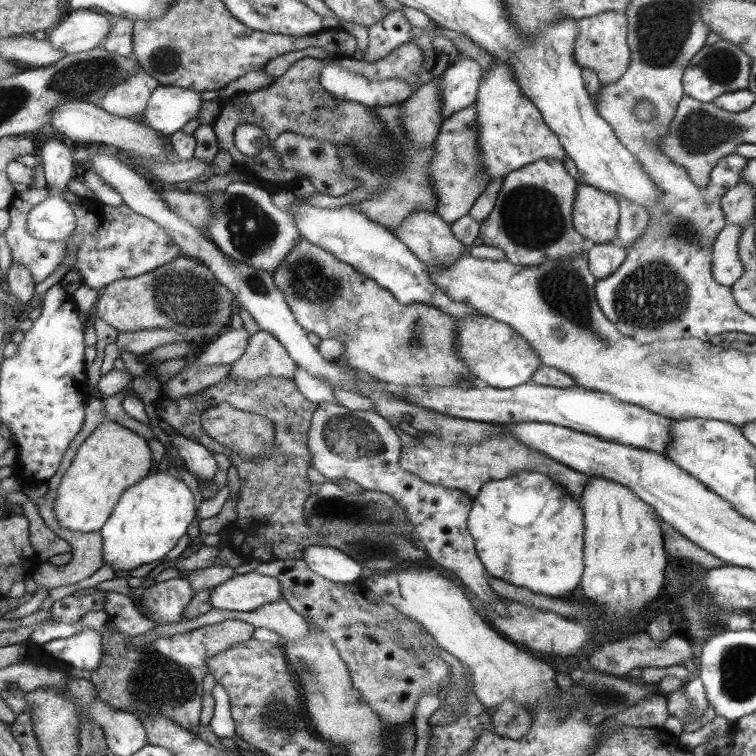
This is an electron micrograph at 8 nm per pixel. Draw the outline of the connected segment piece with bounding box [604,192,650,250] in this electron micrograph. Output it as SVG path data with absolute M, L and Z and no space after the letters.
M610 192L604 193L608 193L608 195L616 197L620 203L618 231L616 237L612 241L612 244L628 250L642 237L642 234L645 232L644 230L646 230L646 226L648 226L648 220L650 220L650 217L648 217L648 212L644 210L642 206L636 206L632 200L626 200L626 198L622 198L618 196L618 194L610 194Z

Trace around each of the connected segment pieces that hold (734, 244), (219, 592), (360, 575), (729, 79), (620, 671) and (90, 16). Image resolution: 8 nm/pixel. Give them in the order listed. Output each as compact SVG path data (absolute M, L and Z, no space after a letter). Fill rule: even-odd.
M728 222L715 241L714 276L722 285L731 287L744 274L744 265L739 257L739 239L743 229Z
M248 572L212 588L212 608L234 612L253 612L285 597L285 590L275 577Z
M308 546L304 548L302 559L308 561L308 567L312 572L317 572L319 576L337 583L362 583L368 576L363 565L337 548Z
M719 39L712 45L704 45L684 71L684 92L699 102L712 103L727 92L747 89L750 86L753 62L743 49L728 40Z
M640 631L630 635L630 637L622 641L606 643L595 650L588 659L589 665L587 668L594 668L601 673L622 677L627 676L630 670L638 667L654 666L654 668L664 668L665 666L682 664L684 660L690 660L690 658L697 661L692 651L693 641L685 636L679 637L674 634L670 639L660 643L658 641L652 641L647 636L647 632Z
M80 9L47 32L47 40L58 50L66 50L70 55L80 54L102 47L111 28L111 21L97 10Z

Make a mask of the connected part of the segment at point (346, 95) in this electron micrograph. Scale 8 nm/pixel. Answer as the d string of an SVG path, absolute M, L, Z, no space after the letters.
M326 61L322 85L340 101L355 101L370 108L388 107L410 99L412 87L400 79L370 81L368 77L340 68L336 61Z

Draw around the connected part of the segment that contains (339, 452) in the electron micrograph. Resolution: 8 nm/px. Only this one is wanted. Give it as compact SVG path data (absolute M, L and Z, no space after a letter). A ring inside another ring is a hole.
M320 402L318 410L310 420L310 456L314 457L312 466L328 480L350 479L359 484L365 491L376 490L390 494L406 510L410 525L418 536L428 556L440 566L452 570L483 602L502 616L507 609L500 603L490 586L487 569L475 548L475 537L467 528L474 499L458 489L430 484L420 479L416 473L400 467L400 450L402 441L399 432L379 413L372 410L348 410L334 402Z

